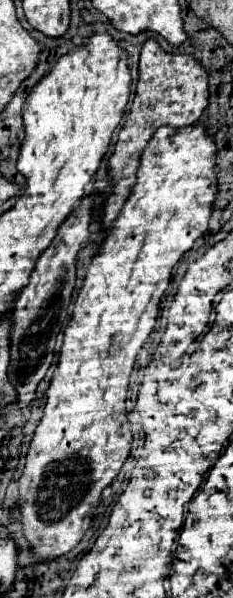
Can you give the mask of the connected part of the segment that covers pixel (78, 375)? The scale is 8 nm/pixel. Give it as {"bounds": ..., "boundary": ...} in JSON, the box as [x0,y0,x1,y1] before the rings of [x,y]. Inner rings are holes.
{"bounds":[19,126,217,560],"boundary":[[[161,126],[141,156],[137,184],[131,190],[129,200],[123,204],[123,210],[113,222],[107,240],[87,268],[73,316],[65,328],[65,340],[59,350],[59,364],[47,390],[45,414],[35,428],[25,470],[19,478],[23,532],[29,544],[35,548],[37,560],[59,558],[79,544],[91,524],[91,514],[99,504],[101,490],[111,484],[111,480],[119,474],[125,458],[129,456],[133,442],[125,416],[129,374],[133,370],[135,356],[155,328],[159,302],[171,280],[173,266],[207,230],[217,194],[215,164],[217,146],[207,126]]]}

